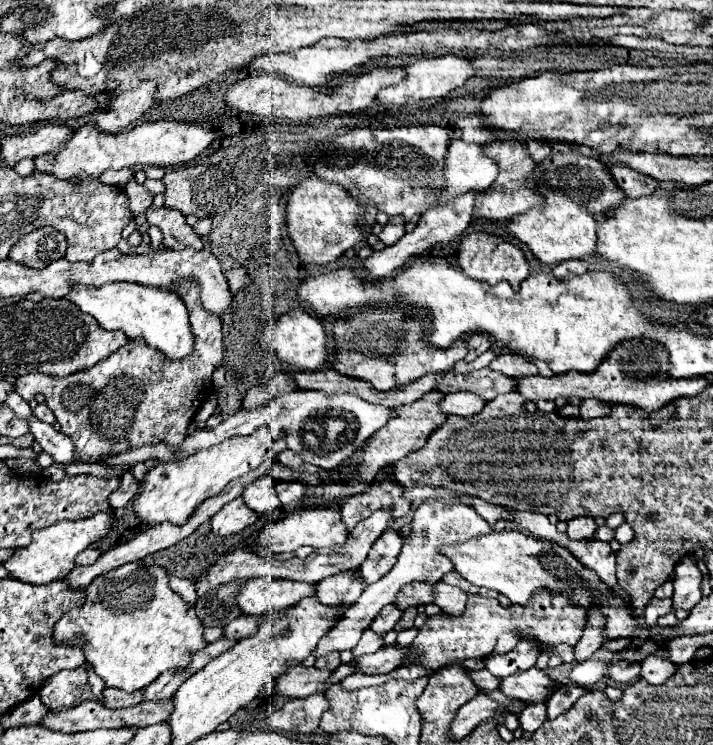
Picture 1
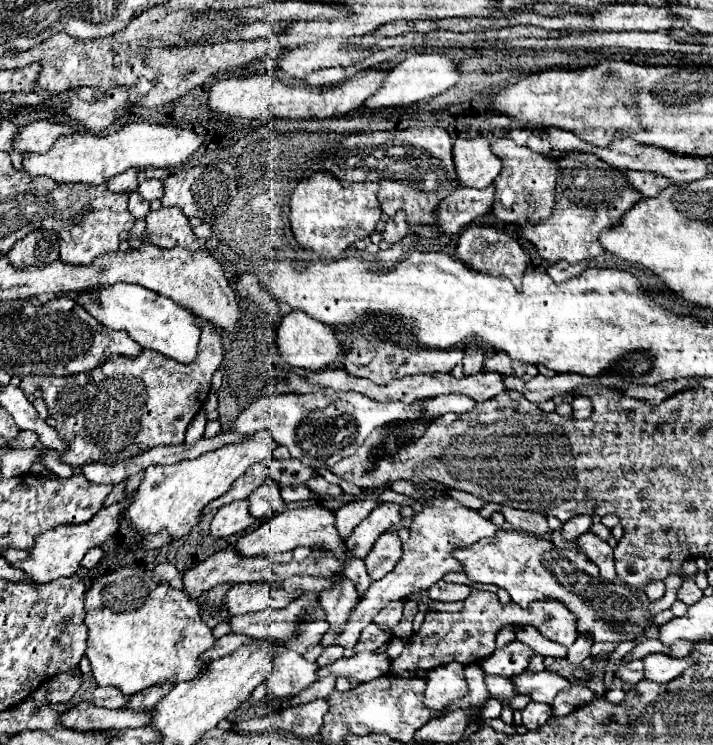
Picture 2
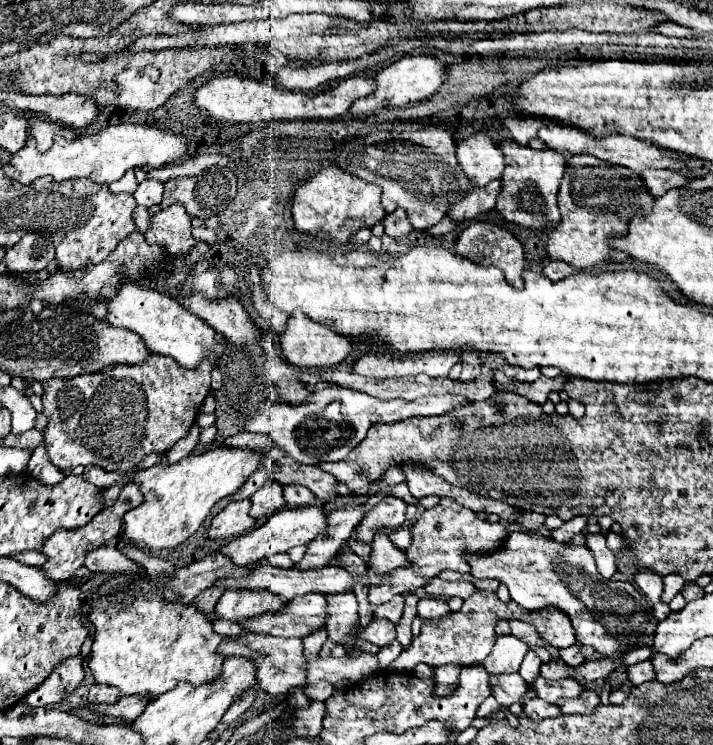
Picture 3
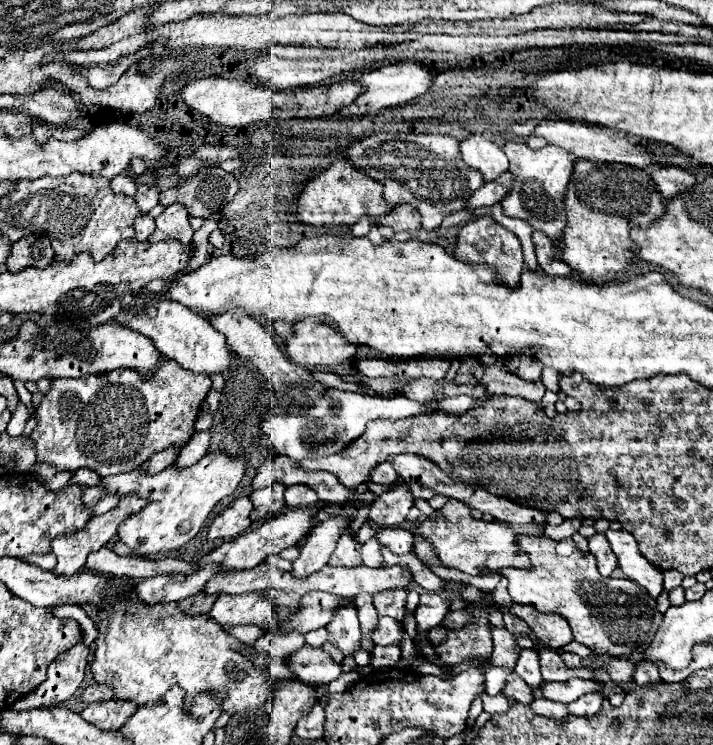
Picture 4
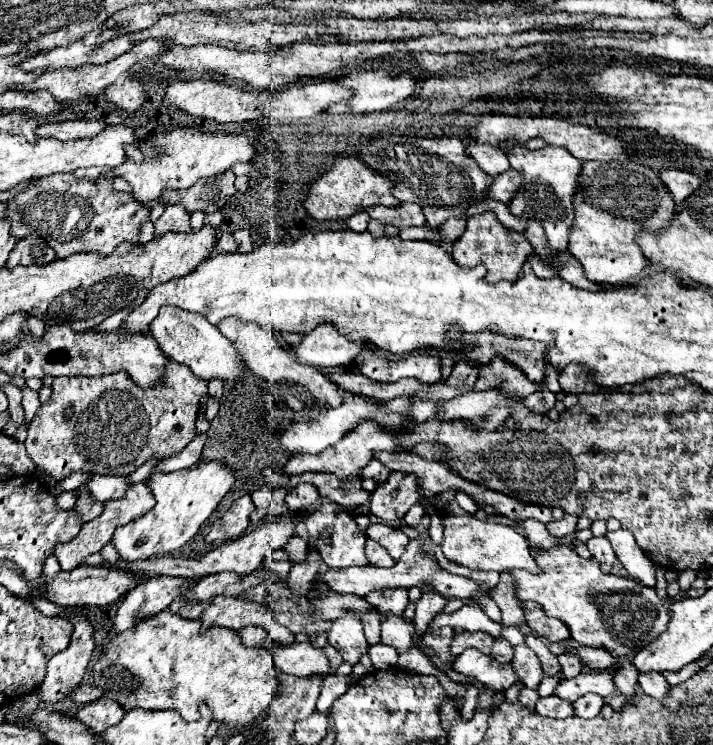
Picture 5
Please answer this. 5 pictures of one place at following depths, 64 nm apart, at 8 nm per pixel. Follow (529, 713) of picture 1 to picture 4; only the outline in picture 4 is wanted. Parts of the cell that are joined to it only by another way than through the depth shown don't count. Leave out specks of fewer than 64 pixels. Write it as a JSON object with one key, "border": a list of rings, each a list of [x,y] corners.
{"border":[[[546,698],[532,700],[532,702],[530,702],[530,708],[532,708],[534,714],[538,714],[538,716],[546,716],[546,718],[556,718],[556,720],[560,720],[560,718],[568,716],[564,704],[560,704],[560,702],[552,702],[552,700],[546,700]]]}

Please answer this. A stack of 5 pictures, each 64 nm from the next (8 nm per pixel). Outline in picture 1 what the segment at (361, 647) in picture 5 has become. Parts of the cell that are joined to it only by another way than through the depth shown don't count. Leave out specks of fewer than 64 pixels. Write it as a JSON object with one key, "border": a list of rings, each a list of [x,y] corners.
{"border":[[[342,572],[338,576],[328,576],[322,582],[316,584],[316,596],[328,604],[354,604],[360,594],[362,594],[362,584],[356,580],[356,576],[352,576],[352,572]]]}

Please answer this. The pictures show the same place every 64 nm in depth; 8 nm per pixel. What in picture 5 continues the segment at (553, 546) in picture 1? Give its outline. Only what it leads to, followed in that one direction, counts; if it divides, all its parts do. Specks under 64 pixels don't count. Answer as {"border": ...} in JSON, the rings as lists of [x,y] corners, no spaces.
{"border":[[[564,538],[560,546],[550,550],[530,548],[540,574],[522,570],[508,570],[514,578],[514,594],[520,602],[534,600],[548,616],[560,618],[572,632],[572,638],[582,646],[604,648],[616,658],[628,658],[644,644],[650,644],[660,632],[664,632],[670,616],[672,598],[660,602],[652,588],[642,586],[632,578],[604,574],[598,560],[584,560],[572,548],[572,538]]]}

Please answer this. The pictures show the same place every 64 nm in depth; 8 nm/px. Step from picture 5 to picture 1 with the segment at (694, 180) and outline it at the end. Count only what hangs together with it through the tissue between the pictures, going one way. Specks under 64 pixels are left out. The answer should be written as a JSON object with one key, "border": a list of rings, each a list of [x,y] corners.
{"border":[[[608,164],[608,172],[610,176],[614,176],[616,186],[628,196],[628,198],[640,198],[640,196],[648,196],[656,190],[658,182],[650,176],[644,176],[636,170],[632,170],[626,164]]]}

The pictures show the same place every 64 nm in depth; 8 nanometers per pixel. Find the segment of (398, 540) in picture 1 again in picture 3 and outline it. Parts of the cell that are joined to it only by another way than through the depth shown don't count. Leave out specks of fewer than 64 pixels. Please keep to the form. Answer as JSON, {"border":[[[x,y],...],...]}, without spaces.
{"border":[[[380,532],[374,542],[372,542],[372,552],[370,552],[370,564],[372,572],[392,572],[398,566],[406,566],[406,554],[392,544],[388,534]]]}

